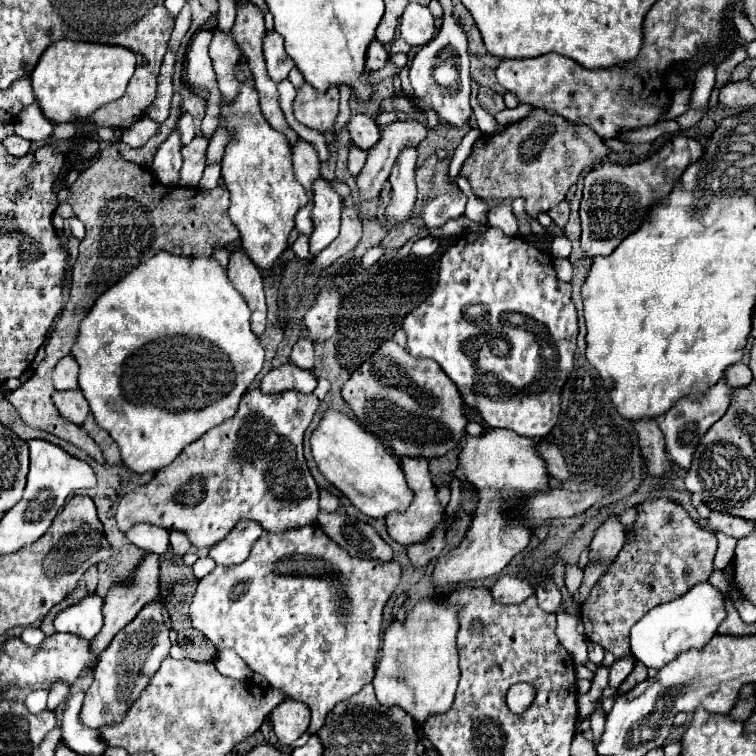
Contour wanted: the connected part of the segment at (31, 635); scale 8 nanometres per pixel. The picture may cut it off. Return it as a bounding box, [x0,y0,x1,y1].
[21,626,45,646]

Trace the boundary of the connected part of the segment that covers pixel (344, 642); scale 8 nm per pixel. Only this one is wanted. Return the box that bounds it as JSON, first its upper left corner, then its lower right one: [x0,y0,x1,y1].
[191,526,401,734]

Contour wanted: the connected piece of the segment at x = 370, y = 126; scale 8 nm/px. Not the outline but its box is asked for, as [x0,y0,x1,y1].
[349,114,381,152]

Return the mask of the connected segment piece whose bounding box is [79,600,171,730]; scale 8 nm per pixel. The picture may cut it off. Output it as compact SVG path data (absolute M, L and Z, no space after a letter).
M155 600L155 604L147 604L147 608L143 608L143 612L139 612L139 616L135 616L135 620L127 624L127 628L123 628L107 646L93 670L93 684L87 690L83 708L79 712L83 726L101 730L103 726L123 722L131 704L141 696L143 688L147 688L149 680L159 670L161 660L169 654L171 648L163 612L165 608L159 608L159 600Z

